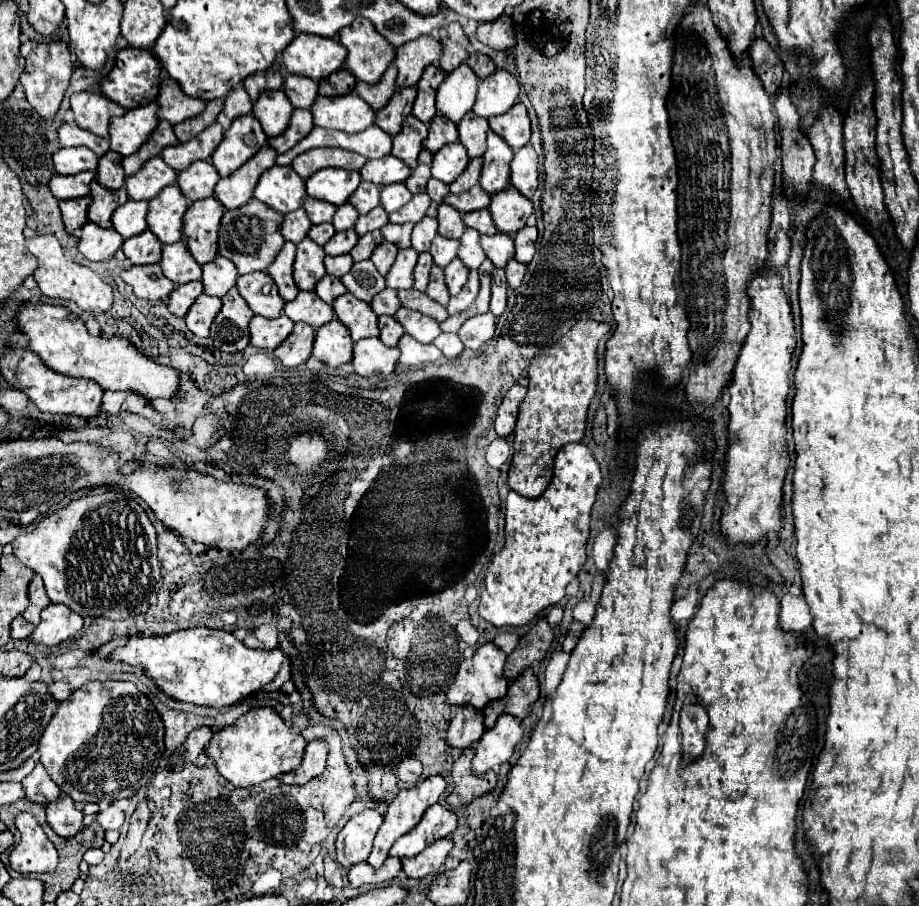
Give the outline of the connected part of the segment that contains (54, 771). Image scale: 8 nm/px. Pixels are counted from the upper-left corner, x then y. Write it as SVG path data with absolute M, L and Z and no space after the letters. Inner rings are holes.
M95 680L75 690L67 700L57 706L53 718L39 738L39 762L45 766L47 774L61 788L61 792L71 796L73 802L97 804L103 796L111 796L113 800L131 798L137 790L153 780L159 760L165 752L163 736L165 728L159 714L155 712L155 706L145 694L137 690L133 682Z

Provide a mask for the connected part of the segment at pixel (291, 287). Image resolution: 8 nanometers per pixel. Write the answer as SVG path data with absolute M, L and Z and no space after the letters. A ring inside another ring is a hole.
M285 242L285 246L281 248L281 252L277 254L277 258L273 260L273 264L269 266L269 276L275 280L279 294L283 300L293 300L299 292L295 280L293 280L293 260L295 260L295 244L293 242Z

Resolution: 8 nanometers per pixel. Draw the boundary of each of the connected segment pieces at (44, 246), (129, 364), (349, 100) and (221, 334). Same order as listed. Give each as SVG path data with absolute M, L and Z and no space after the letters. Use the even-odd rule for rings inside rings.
M35 236L27 240L27 250L37 258L39 268L35 270L33 278L39 284L39 290L49 298L61 298L61 300L73 300L81 310L87 312L107 312L113 306L113 290L109 284L105 284L91 268L81 266L73 260L67 260L59 240L55 236Z
M23 304L17 314L17 324L29 336L29 350L53 370L95 380L103 390L131 390L147 398L173 398L179 388L179 372L151 362L125 338L93 338L85 324L63 306L53 304Z
M355 92L339 98L317 96L311 112L315 126L341 132L361 132L375 124L375 112Z
M231 288L223 298L223 308L211 324L213 346L221 352L241 352L249 346L249 320L255 316L247 302L239 296L237 288Z

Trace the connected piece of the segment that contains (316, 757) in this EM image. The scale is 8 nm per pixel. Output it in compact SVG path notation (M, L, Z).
M313 740L305 746L303 762L297 770L283 774L279 780L283 784L307 784L311 778L319 776L325 770L327 762L327 742L325 740Z

